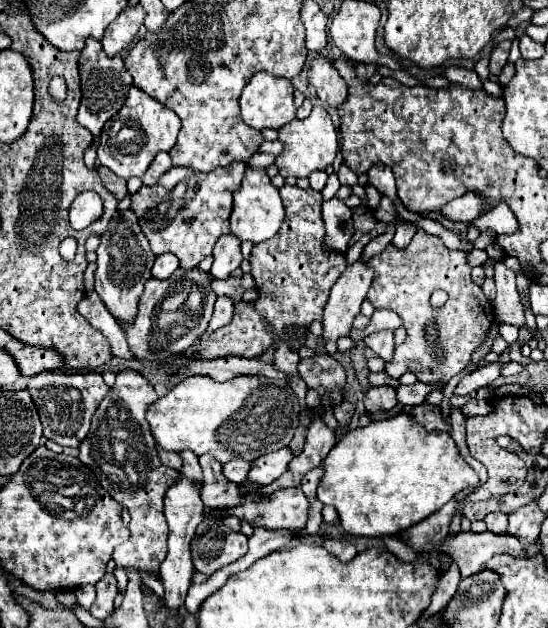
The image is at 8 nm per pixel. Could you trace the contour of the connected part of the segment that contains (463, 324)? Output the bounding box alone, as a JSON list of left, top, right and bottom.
[367,229,495,385]

